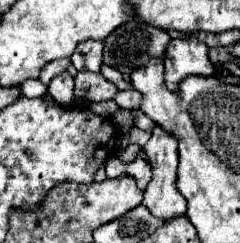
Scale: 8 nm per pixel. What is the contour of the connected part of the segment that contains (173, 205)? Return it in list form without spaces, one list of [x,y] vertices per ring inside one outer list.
[[[158,125],[152,131],[150,141],[144,145],[144,153],[152,163],[152,181],[144,191],[144,205],[158,215],[160,219],[168,219],[168,215],[182,215],[186,211],[186,201],[174,187],[174,175],[178,167],[178,143],[166,135]]]

